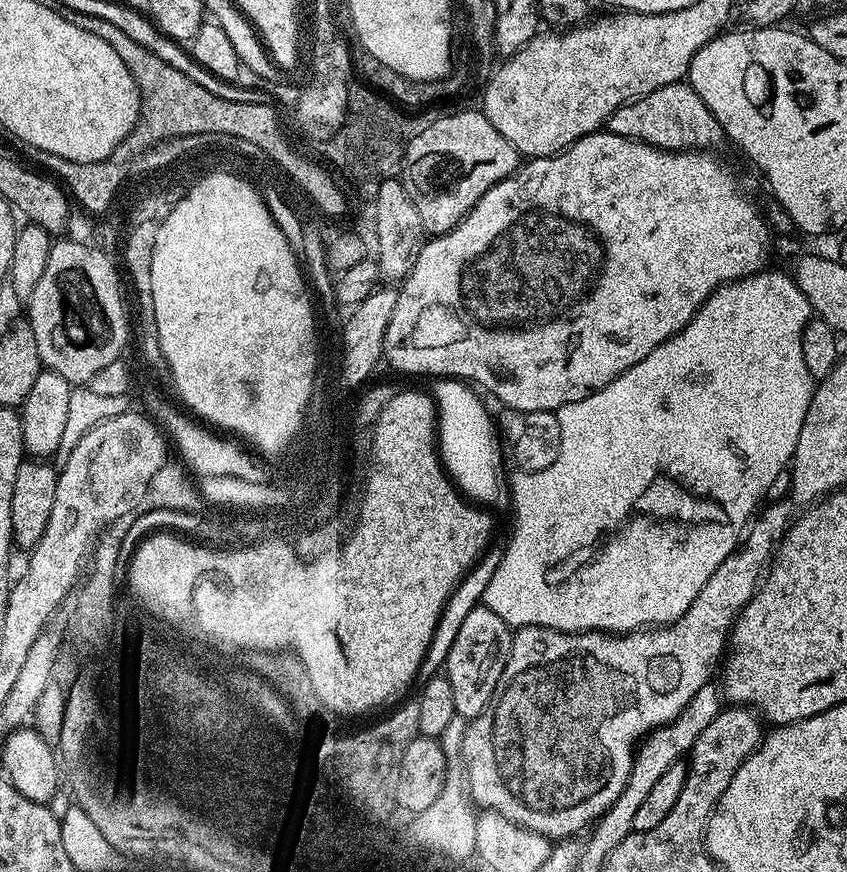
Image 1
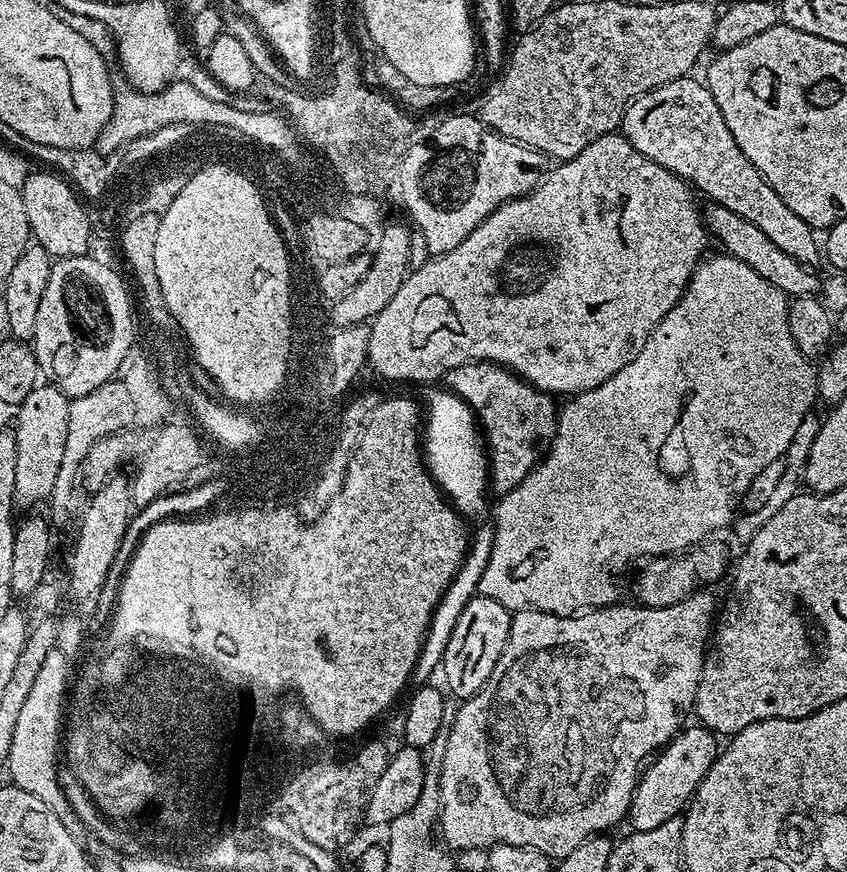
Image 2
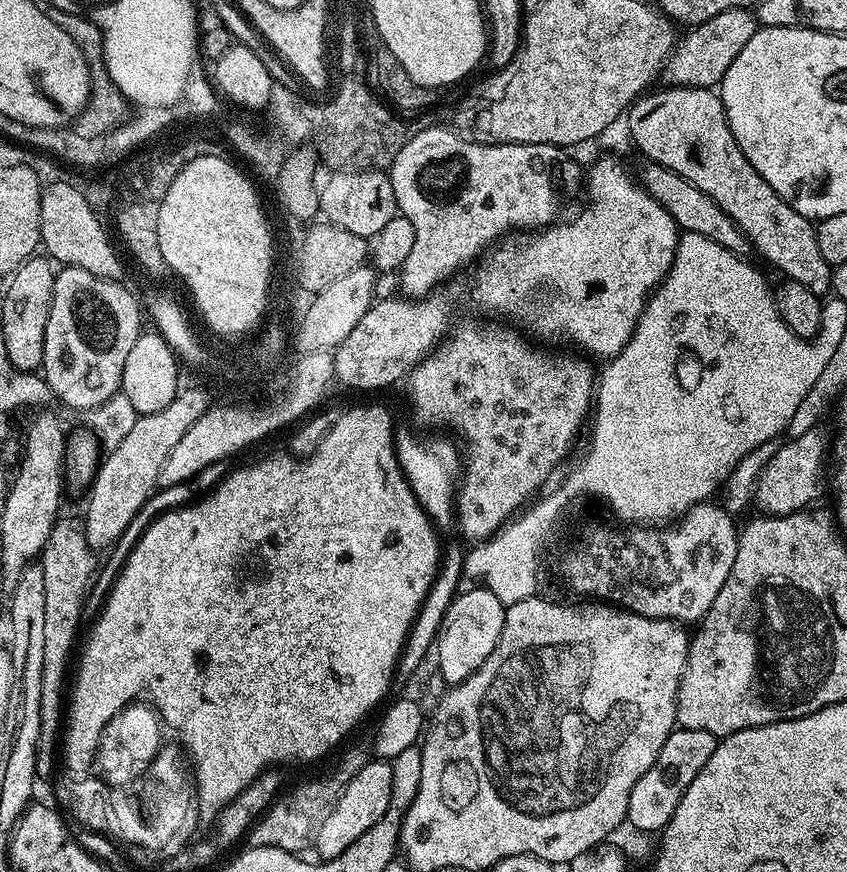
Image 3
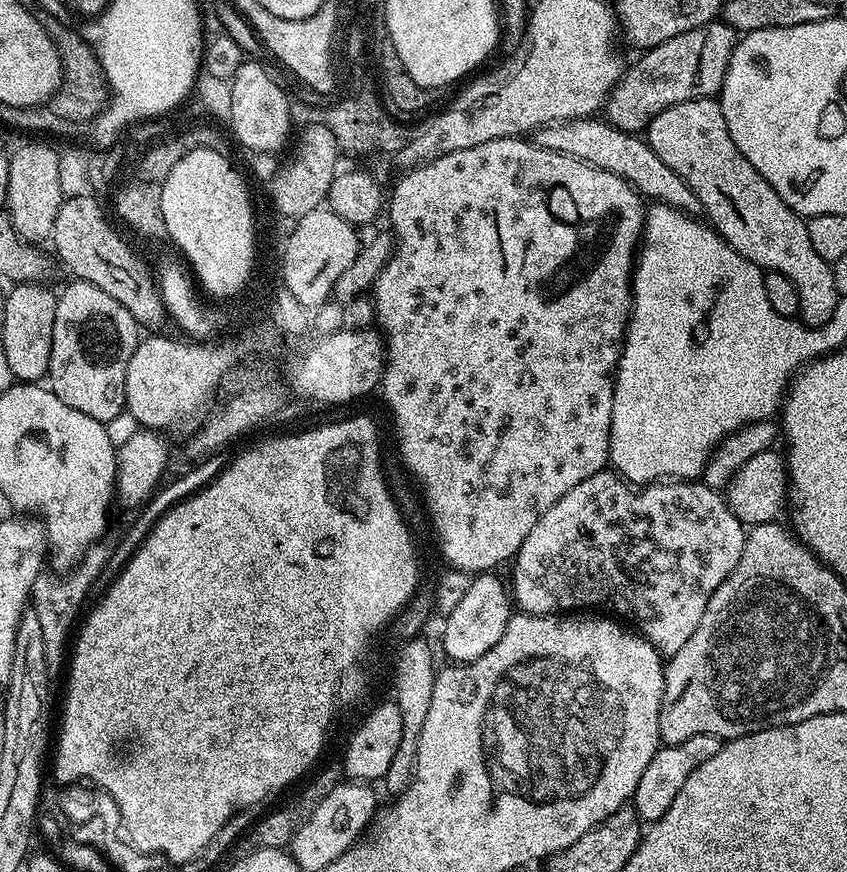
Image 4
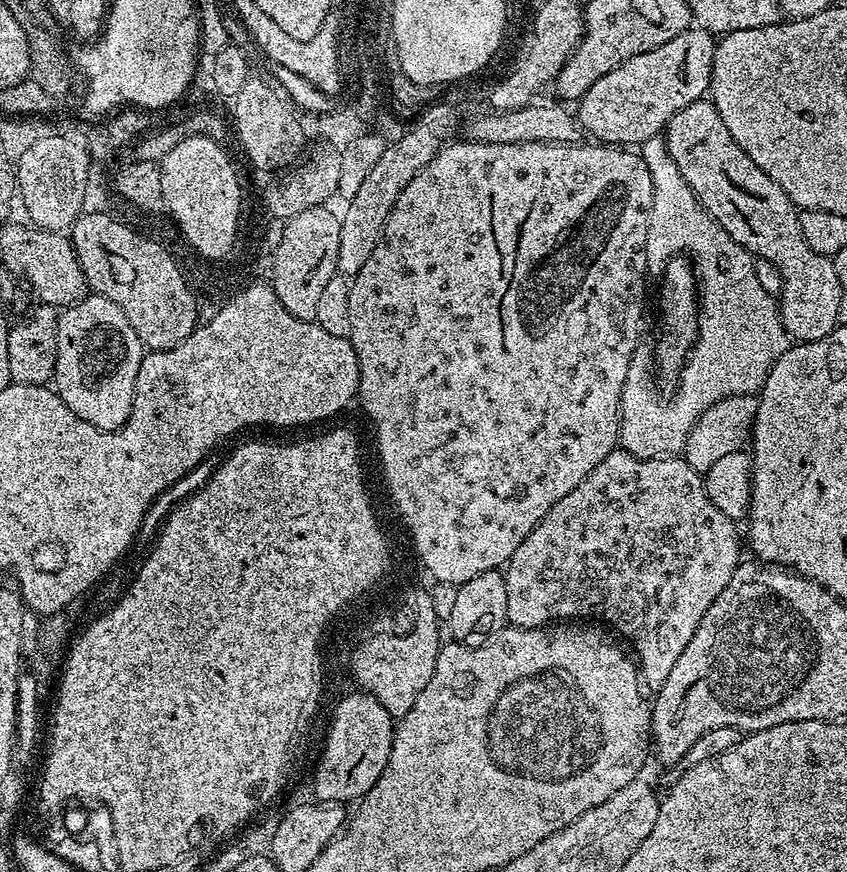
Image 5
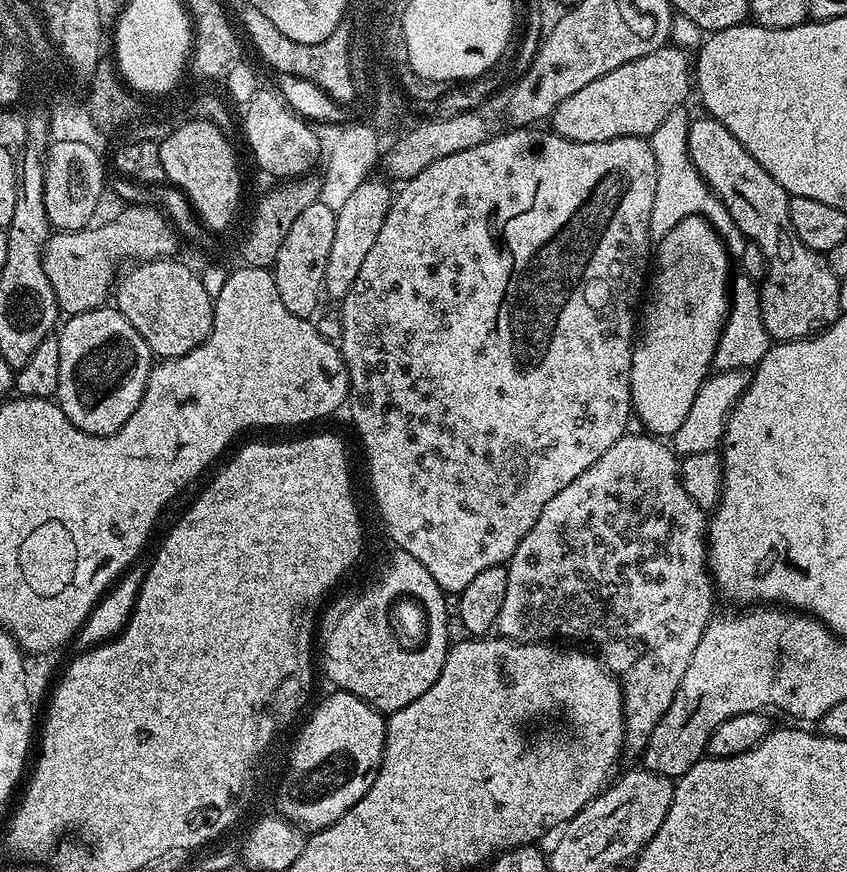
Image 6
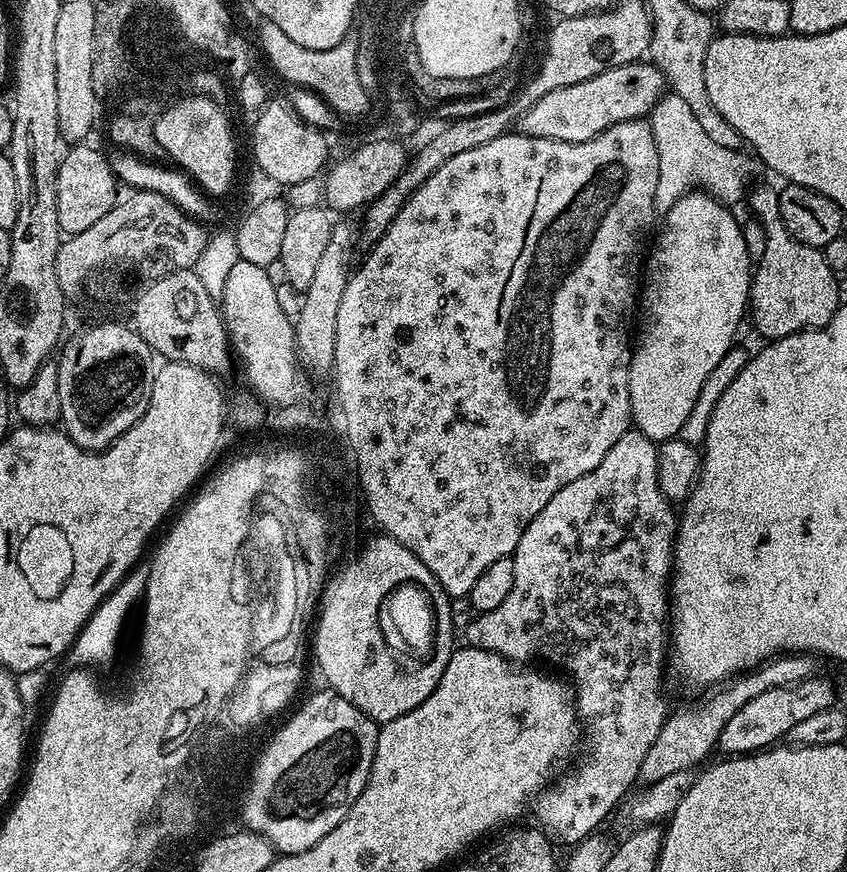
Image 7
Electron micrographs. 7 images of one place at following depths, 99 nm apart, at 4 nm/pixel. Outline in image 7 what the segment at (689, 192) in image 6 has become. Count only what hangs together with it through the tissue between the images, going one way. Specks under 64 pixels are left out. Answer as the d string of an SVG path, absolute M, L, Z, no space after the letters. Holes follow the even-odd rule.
M673 91L661 96L659 102L654 105L650 113L650 123L654 134L654 150L658 150L658 186L654 189L654 206L657 213L668 212L670 206L674 206L674 202L678 202L678 198L682 198L686 193L703 190L715 196L725 208L730 210L732 216L740 218L745 215L743 212L746 212L746 197L749 195L750 185L753 183L751 180L755 178L756 171L761 171L762 168L755 155L743 156L740 150L723 148L715 143L702 130L701 123L694 118L694 113L690 110L685 98L680 98Z

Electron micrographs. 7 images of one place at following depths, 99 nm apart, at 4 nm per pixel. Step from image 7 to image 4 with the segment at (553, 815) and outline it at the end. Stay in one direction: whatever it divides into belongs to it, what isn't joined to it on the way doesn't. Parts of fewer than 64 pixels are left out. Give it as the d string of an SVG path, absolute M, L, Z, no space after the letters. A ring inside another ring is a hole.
M615 471L596 472L586 482L578 482L570 494L562 494L526 534L526 542L510 564L510 596L515 607L530 616L596 608L592 610L627 622L667 658L678 654L690 634L698 630L714 590L726 582L742 558L745 535L745 525L728 509L727 499L702 482L676 480L633 486Z

